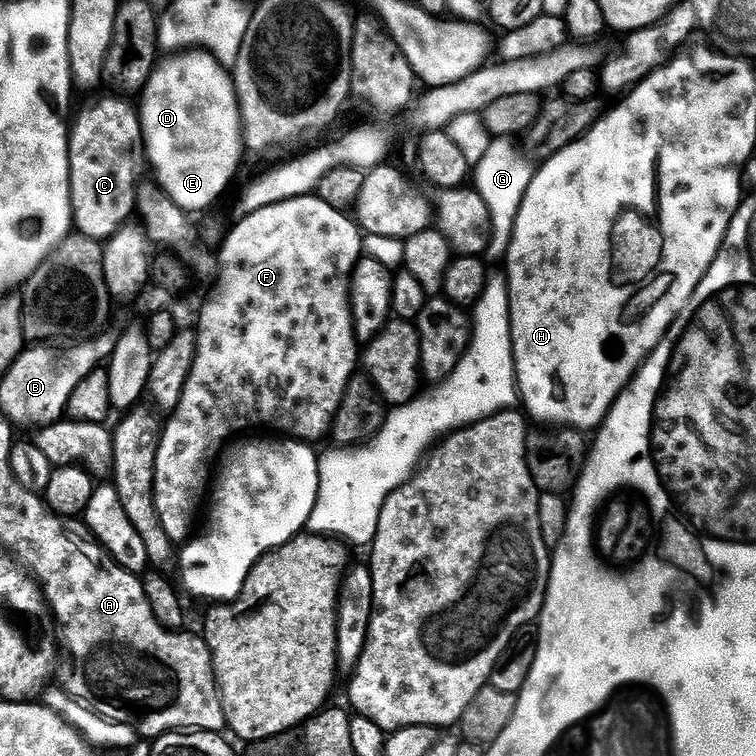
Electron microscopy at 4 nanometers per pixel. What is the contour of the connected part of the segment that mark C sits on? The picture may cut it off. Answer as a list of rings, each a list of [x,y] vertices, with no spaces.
[[[107,98],[101,102],[97,108],[88,108],[80,117],[76,120],[76,128],[71,129],[68,138],[68,166],[72,174],[72,222],[75,231],[81,236],[88,237],[89,240],[99,240],[101,242],[107,242],[112,239],[113,236],[117,235],[121,231],[120,228],[128,220],[128,215],[133,215],[134,209],[136,208],[136,190],[138,187],[138,181],[141,179],[140,176],[140,163],[143,165],[146,160],[145,148],[143,146],[144,136],[140,130],[140,118],[135,107],[132,108],[131,103],[123,102],[118,98]]]

